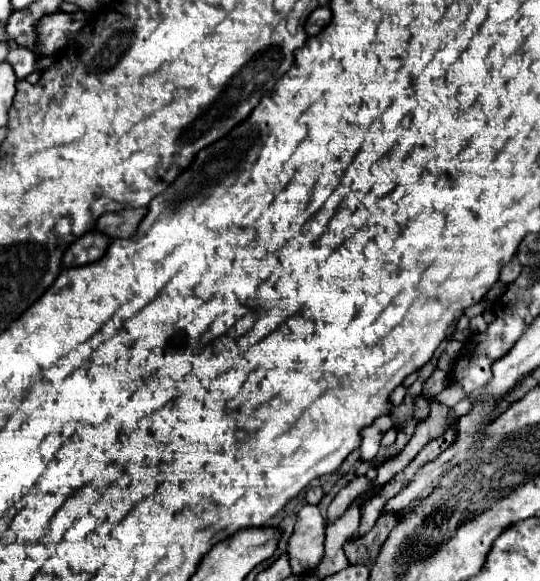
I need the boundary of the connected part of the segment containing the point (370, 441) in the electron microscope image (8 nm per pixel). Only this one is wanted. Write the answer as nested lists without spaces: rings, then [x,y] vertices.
[[[381,416],[377,418],[371,426],[367,426],[361,436],[363,436],[363,442],[361,442],[361,458],[363,460],[373,460],[377,456],[377,450],[379,450],[379,444],[381,444],[381,438],[383,434],[393,426],[393,420],[389,416]]]

